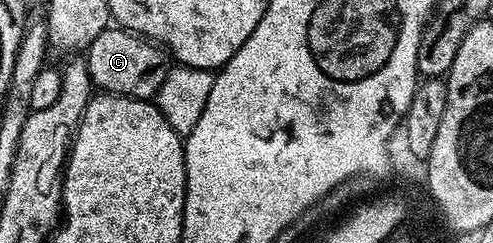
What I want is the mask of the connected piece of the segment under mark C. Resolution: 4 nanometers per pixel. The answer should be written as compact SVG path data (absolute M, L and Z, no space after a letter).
M120 28L99 32L88 50L84 51L83 57L93 85L98 91L122 94L128 98L156 99L159 88L163 80L167 80L171 69L170 59L158 43L150 42L131 30Z

